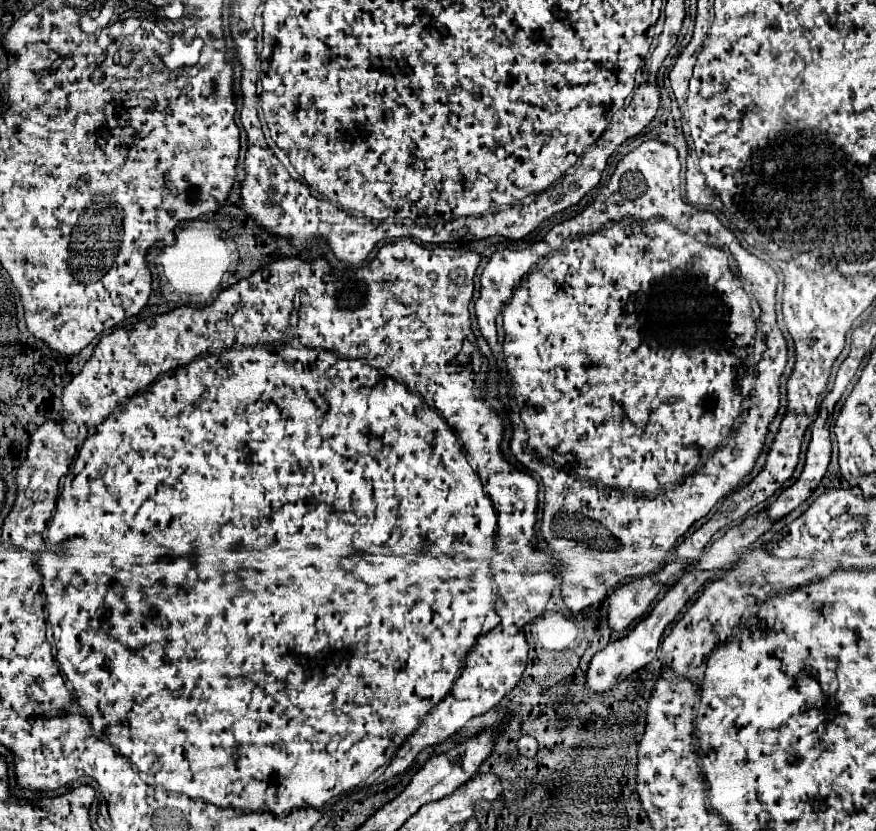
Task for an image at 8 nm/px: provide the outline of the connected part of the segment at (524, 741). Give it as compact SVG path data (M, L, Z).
M524 735L518 739L518 749L520 753L526 753L526 757L534 757L538 753L538 741L530 735Z

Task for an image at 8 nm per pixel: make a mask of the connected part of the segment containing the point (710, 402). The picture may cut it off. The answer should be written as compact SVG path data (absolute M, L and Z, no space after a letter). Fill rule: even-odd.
M646 141L646 143L642 143L640 147L636 147L634 151L630 151L626 157L622 157L622 159L618 161L616 171L614 171L614 175L610 177L610 183L606 185L606 191L604 191L604 195L602 195L600 199L596 199L590 207L586 207L578 217L554 226L545 235L544 239L542 238L539 242L534 243L532 247L528 247L528 249L524 249L524 251L510 251L510 249L500 249L500 251L496 251L496 253L490 257L486 269L484 269L482 277L480 277L480 283L482 283L480 297L478 297L476 305L474 305L474 309L476 309L476 321L478 321L478 327L480 327L482 335L484 335L484 339L488 341L488 345L490 345L495 358L500 357L500 359L503 359L502 353L504 353L506 373L508 373L508 377L510 377L512 403L520 409L520 419L524 421L524 427L526 427L526 433L524 433L524 431L522 431L522 423L514 421L514 433L512 433L512 441L510 441L510 453L512 453L530 473L538 475L538 477L542 479L542 483L544 483L546 503L544 503L544 517L542 517L540 533L542 533L544 541L548 543L548 551L552 553L552 557L554 557L554 559L558 561L558 565L560 565L560 575L562 575L562 601L566 603L566 607L568 607L572 613L580 613L582 609L586 609L586 607L590 607L590 605L594 605L594 603L600 603L600 601L608 595L610 589L614 589L616 585L620 585L620 583L626 581L628 577L646 577L646 575L658 571L658 569L668 561L668 557L670 557L668 553L672 551L674 543L676 543L698 519L702 519L704 515L708 515L708 511L710 511L722 497L726 497L744 477L748 477L750 471L754 469L754 465L756 465L756 461L758 461L758 455L760 455L762 449L764 449L764 441L766 441L766 435L768 435L768 425L774 421L774 417L776 417L776 413L778 413L778 407L780 407L780 389L778 389L778 385L780 385L780 377L782 377L782 373L784 373L784 367L786 367L786 363L788 363L786 339L784 339L784 335L782 335L782 331L778 329L778 323L776 323L776 285L778 285L778 277L776 277L776 271L774 271L766 261L762 261L762 259L757 258L743 248L742 245L738 243L738 239L734 237L734 233L732 233L730 229L726 229L726 227L716 219L716 215L714 215L712 211L696 209L696 207L692 207L690 203L686 203L686 201L680 197L680 161L678 161L678 151L676 151L672 145L662 143L662 141ZM610 197L614 197L616 203L610 203ZM540 257L546 257L544 267L532 271L532 273L520 283L520 287L514 289L514 283L518 283L518 279L522 279L522 277L526 275L526 271L530 271L530 267L534 267L534 263L539 261ZM500 311L502 311L502 319L504 319L504 321L502 321L504 341L502 341L502 337L500 337L500 323L498 323ZM526 435L528 435L528 447L530 447L538 457L548 457L548 459L552 459L552 463L556 463L558 467L564 467L566 471L558 471L558 467L554 467L552 463L548 463L548 461L544 461L544 459L534 459L534 455L530 455L530 449L526 447ZM606 531L610 531L614 537L606 537Z

